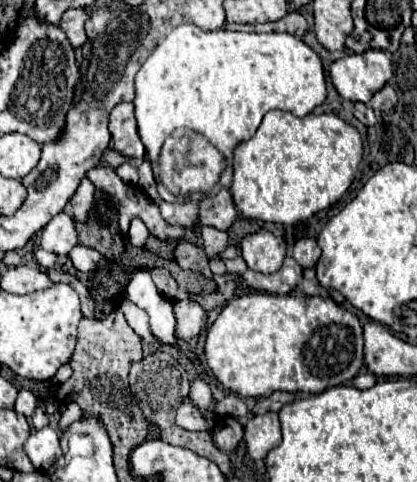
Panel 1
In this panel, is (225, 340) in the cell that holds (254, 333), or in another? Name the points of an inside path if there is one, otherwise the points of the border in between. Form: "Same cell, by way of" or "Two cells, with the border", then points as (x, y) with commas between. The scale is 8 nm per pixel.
Same cell, by way of (243, 342)

